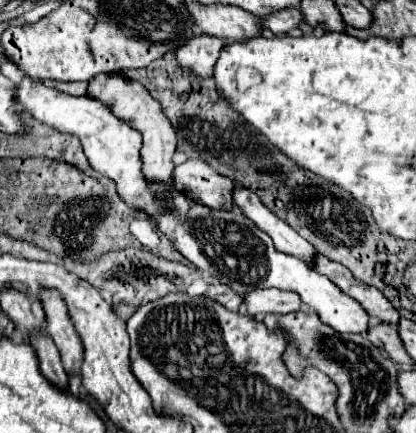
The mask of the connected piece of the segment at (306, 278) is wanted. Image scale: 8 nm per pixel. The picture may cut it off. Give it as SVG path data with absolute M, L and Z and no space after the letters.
M23 78L23 82L17 86L17 104L39 122L79 136L91 168L101 176L113 180L117 184L117 194L121 196L121 200L129 208L145 212L149 218L153 218L159 230L173 242L173 246L201 272L221 278L223 284L231 286L241 296L257 288L293 290L301 296L303 304L315 310L321 320L337 332L363 334L369 330L369 314L357 300L343 294L341 288L335 286L327 276L309 270L299 258L277 252L271 238L253 222L249 222L243 212L215 212L191 200L175 186L149 184L141 172L141 134L125 120L113 116L103 102L89 96L69 96L59 90L47 88L41 82Z

